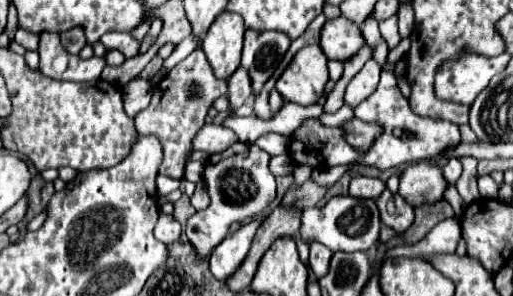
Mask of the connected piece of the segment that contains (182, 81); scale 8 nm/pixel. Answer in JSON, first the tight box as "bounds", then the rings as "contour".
{"bounds":[135,49,227,179],"contour":[[[195,49],[189,57],[179,61],[167,75],[171,83],[159,85],[161,95],[153,95],[147,109],[143,109],[135,117],[135,127],[141,135],[155,135],[163,147],[163,161],[159,165],[159,173],[171,179],[183,179],[185,171],[185,157],[191,149],[191,141],[197,131],[205,125],[205,117],[213,107],[215,99],[227,93],[227,81],[217,79],[209,61],[205,59],[203,49]]]}

